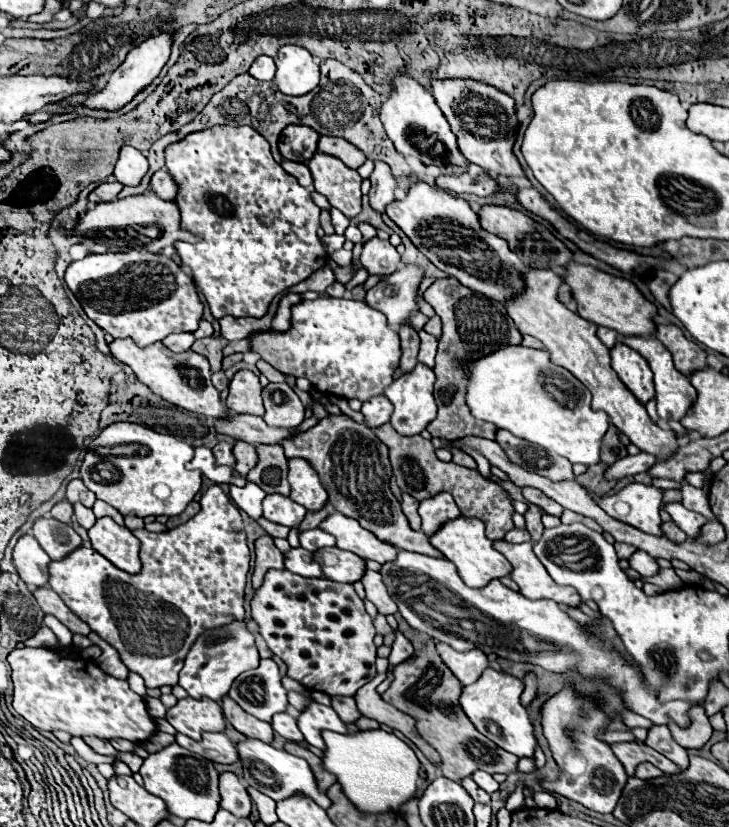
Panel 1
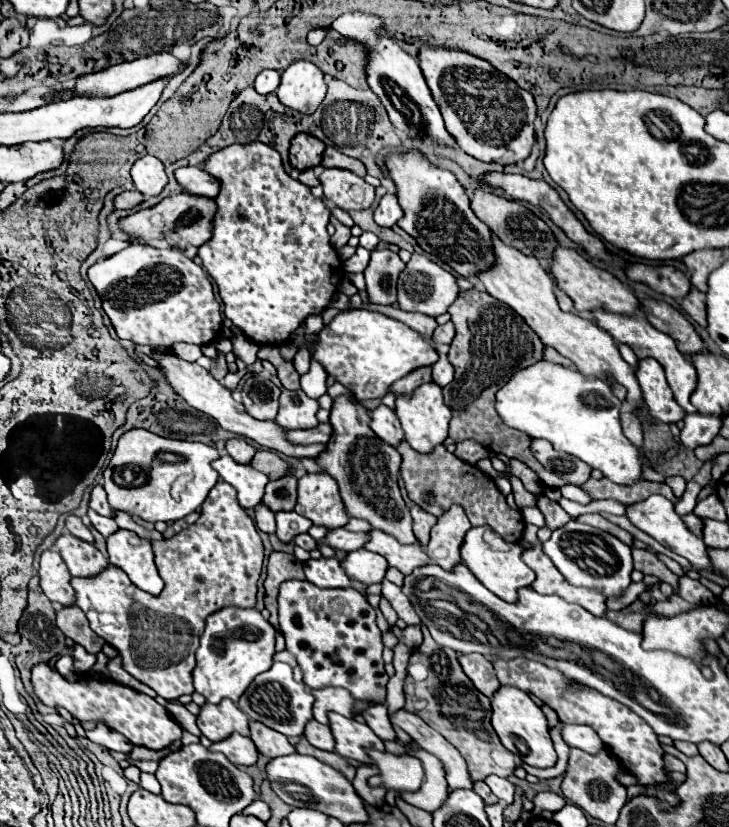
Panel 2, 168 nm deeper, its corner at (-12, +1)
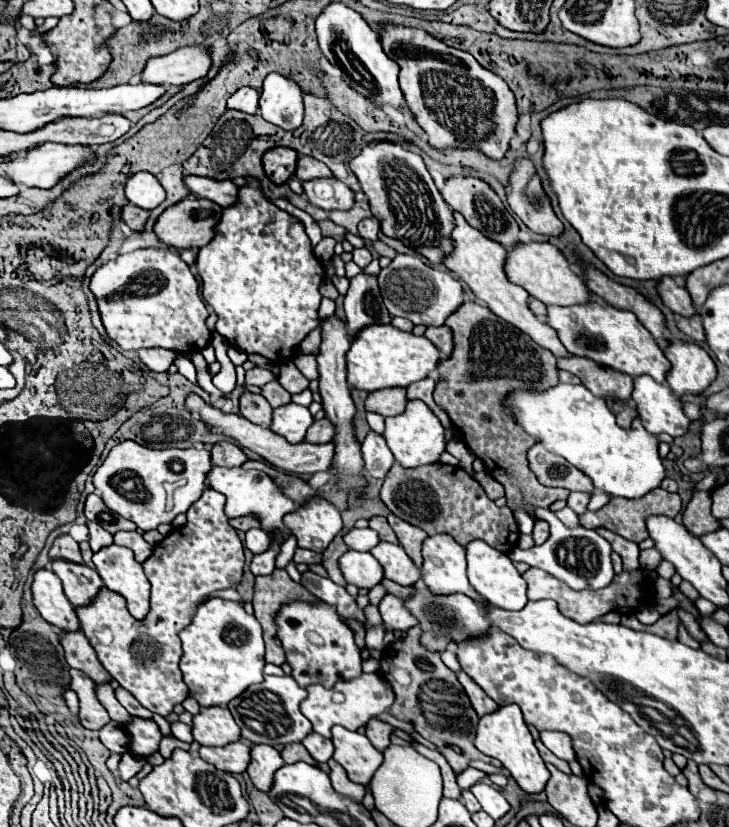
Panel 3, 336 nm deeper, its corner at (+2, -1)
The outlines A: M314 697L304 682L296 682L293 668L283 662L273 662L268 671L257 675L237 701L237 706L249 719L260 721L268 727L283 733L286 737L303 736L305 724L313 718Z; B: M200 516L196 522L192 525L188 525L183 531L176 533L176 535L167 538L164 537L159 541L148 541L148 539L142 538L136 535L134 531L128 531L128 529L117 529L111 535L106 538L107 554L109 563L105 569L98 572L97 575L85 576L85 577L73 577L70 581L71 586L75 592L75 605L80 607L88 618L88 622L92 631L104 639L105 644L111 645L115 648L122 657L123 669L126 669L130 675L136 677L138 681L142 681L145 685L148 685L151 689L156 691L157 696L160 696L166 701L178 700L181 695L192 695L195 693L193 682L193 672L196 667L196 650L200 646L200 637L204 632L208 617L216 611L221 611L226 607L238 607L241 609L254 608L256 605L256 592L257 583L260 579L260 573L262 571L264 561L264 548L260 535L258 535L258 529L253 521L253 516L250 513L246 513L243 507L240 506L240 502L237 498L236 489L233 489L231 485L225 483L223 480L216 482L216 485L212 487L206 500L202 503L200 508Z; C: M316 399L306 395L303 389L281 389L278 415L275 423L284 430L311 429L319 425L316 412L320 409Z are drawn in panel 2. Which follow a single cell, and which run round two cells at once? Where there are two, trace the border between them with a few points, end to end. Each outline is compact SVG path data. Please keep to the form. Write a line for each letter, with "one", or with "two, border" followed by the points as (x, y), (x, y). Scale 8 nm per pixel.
A: one
B: two, border (151, 541), (154, 563), (163, 583), (157, 594), (141, 589), (118, 566), (109, 562)
C: one

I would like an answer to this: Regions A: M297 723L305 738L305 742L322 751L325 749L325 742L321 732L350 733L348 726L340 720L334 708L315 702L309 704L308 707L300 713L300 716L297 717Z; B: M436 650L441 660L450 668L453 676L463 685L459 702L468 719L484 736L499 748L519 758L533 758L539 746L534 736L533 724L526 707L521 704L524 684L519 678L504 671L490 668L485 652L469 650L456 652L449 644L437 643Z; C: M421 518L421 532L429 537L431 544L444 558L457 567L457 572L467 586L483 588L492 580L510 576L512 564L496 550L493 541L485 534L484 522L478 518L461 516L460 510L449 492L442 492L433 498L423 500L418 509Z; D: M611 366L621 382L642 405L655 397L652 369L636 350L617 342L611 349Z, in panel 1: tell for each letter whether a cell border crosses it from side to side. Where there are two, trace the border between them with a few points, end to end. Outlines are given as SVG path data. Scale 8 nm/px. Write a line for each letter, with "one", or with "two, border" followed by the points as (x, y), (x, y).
A: one
B: two, border (489, 667), (473, 683), (463, 687)
C: two, border (460, 516), (444, 523), (429, 537)
D: one

